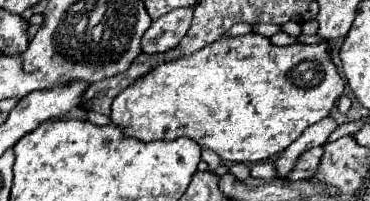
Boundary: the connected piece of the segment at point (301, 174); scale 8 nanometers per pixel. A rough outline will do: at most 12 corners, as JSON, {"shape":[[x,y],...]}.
{"shape":[[323,149],[305,151],[287,179],[315,177]]}

